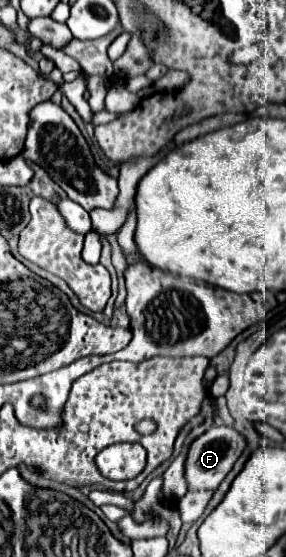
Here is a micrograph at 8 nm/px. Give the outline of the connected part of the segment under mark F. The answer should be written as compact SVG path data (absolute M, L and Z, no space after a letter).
M210 426L202 436L194 438L194 442L188 446L186 462L184 462L184 478L188 484L188 492L196 490L216 490L218 484L224 480L224 476L230 472L238 456L242 454L246 446L246 440L228 426Z

